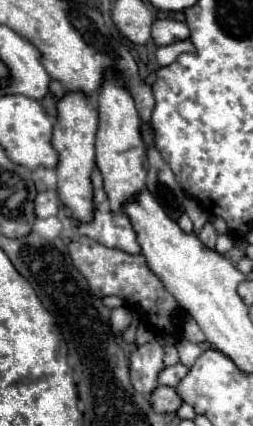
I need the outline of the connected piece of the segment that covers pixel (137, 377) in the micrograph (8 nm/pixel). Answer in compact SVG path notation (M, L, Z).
M156 340L138 346L132 354L130 354L130 380L134 390L142 392L142 394L150 394L158 382L158 372L164 368L162 364L162 344L158 344Z

